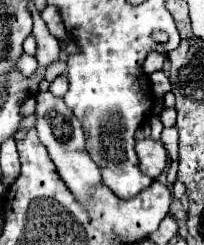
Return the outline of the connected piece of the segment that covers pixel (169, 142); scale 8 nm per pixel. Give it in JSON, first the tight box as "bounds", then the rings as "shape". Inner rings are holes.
{"bounds":[161,125,178,184],"shape":[[[176,125],[163,129],[161,141],[171,159],[170,168],[168,168],[168,180],[170,180],[170,184],[174,184],[178,174],[178,130]]]}

